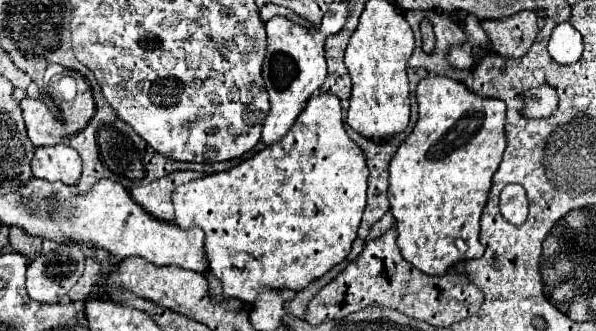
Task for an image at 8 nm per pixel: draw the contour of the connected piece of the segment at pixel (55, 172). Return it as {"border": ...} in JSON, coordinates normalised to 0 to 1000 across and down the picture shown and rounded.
{"border":[[[114,432],[64,444],[54,480],[54,523],[74,547],[107,547],[121,559],[138,523],[138,486]]]}

